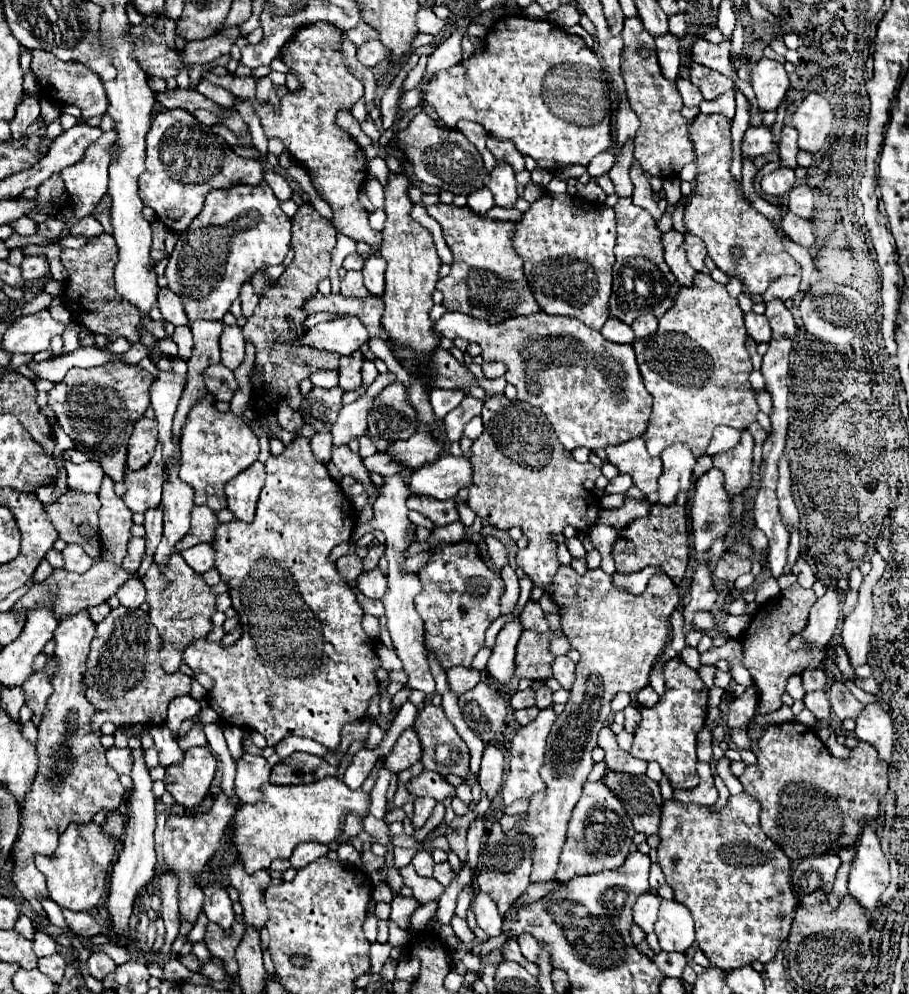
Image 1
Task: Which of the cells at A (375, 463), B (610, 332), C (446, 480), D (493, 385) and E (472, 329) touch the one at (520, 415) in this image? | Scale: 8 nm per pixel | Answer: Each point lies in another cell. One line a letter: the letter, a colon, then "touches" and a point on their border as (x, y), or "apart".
A: apart
B: apart
C: touches (472, 472)
D: touches (493, 395)
E: touches (548, 422)

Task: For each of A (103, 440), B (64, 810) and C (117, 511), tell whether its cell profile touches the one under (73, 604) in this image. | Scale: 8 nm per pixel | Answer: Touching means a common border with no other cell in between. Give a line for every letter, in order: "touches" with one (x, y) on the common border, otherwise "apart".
A: apart
B: touches (72, 615)
C: touches (110, 560)

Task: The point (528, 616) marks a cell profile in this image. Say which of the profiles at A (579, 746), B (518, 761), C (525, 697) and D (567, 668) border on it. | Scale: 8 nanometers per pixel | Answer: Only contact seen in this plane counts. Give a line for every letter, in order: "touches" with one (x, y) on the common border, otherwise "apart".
A: touches (541, 608)
B: apart
C: apart
D: apart

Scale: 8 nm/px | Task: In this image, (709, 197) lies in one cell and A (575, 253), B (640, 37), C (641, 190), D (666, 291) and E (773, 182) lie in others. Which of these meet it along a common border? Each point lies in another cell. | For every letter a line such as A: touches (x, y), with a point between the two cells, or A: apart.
A: apart
B: touches (691, 140)
C: apart
D: apart
E: apart

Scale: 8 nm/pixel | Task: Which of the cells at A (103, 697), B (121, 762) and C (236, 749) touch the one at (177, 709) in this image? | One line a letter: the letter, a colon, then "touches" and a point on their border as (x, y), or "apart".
A: touches (170, 702)
B: apart
C: apart

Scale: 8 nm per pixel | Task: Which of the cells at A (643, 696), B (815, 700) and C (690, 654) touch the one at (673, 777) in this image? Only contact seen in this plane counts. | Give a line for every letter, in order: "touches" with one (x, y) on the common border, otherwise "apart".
A: touches (650, 705)
B: apart
C: touches (687, 664)

